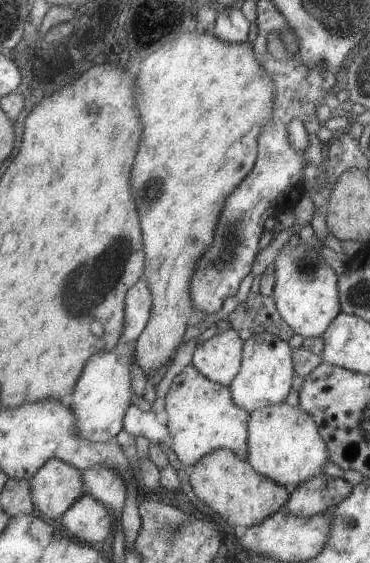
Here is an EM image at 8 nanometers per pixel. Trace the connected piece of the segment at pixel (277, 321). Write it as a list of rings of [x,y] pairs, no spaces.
[[[252,291],[248,292],[244,301],[239,302],[226,320],[244,341],[259,333],[271,333],[289,342],[295,334],[279,314],[271,296],[266,297]]]

